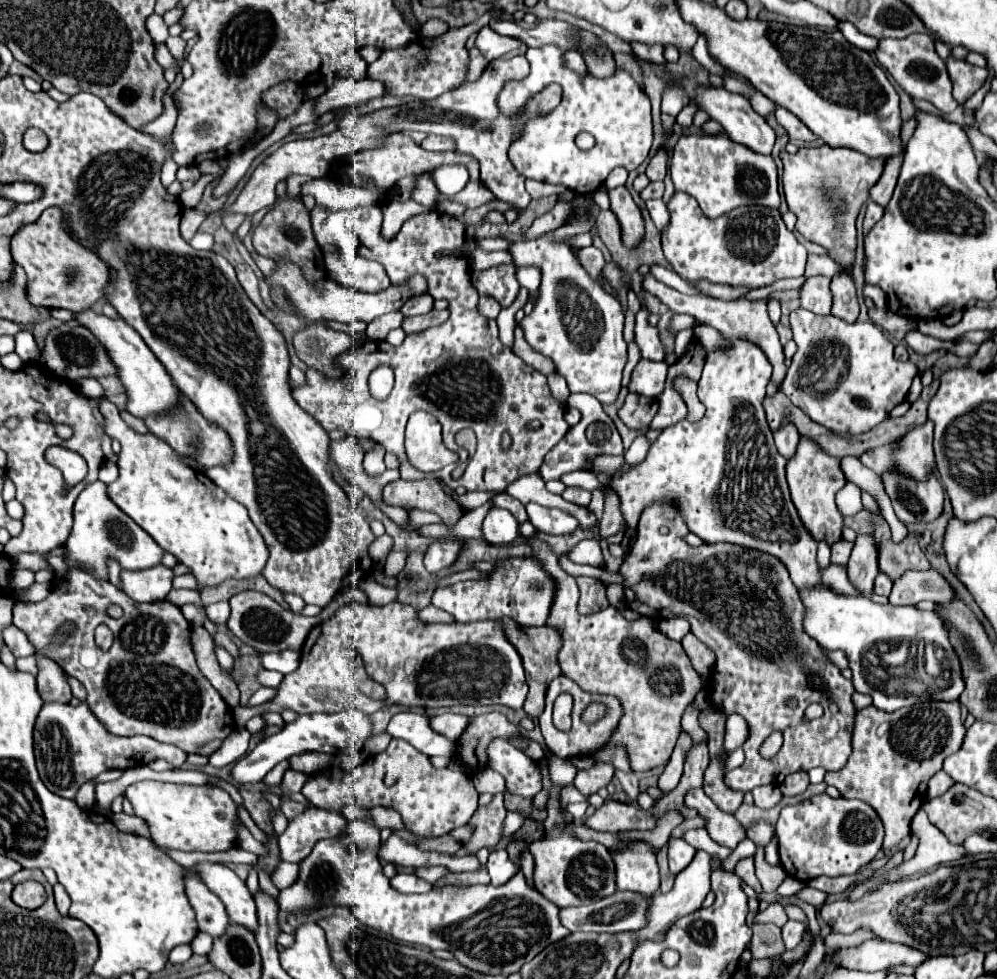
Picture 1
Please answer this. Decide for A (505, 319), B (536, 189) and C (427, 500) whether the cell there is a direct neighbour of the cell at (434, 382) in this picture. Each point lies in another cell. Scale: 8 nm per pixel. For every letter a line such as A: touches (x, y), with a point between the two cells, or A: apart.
A: touches (499, 338)
B: apart
C: touches (407, 479)

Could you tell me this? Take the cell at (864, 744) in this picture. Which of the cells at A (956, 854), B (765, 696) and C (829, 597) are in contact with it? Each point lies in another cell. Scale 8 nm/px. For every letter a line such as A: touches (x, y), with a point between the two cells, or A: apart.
A: touches (912, 820)
B: touches (851, 745)
C: touches (886, 710)

